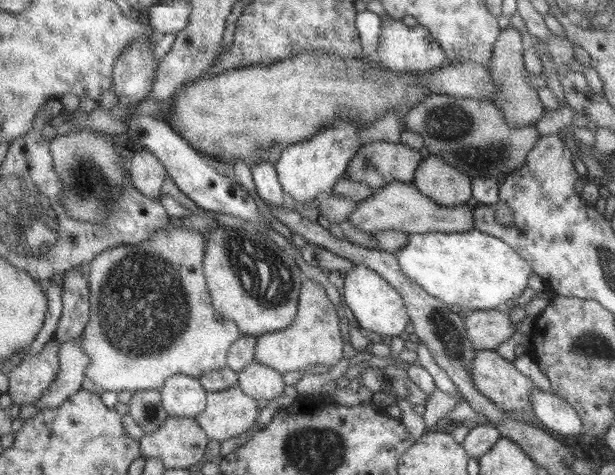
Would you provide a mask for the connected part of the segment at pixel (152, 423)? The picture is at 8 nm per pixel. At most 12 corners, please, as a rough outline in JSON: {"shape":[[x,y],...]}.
{"shape":[[157,390],[133,392],[128,414],[154,432],[168,413]]}

